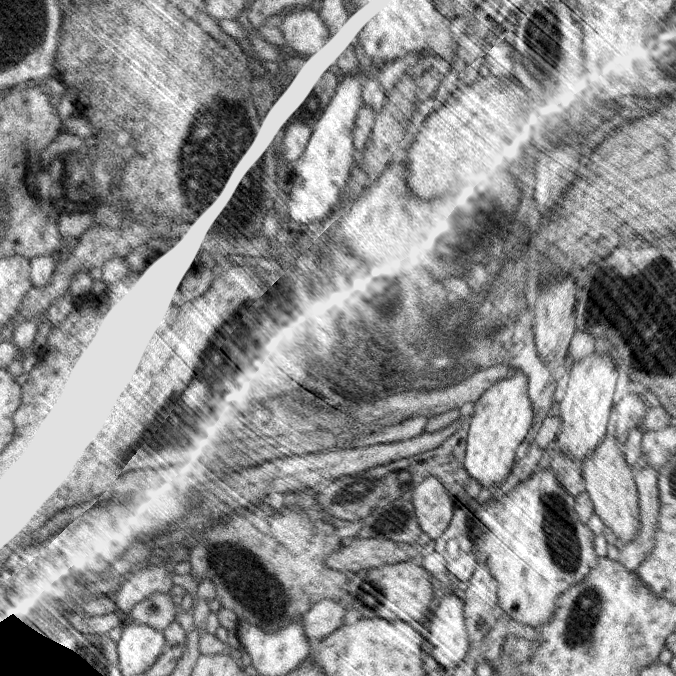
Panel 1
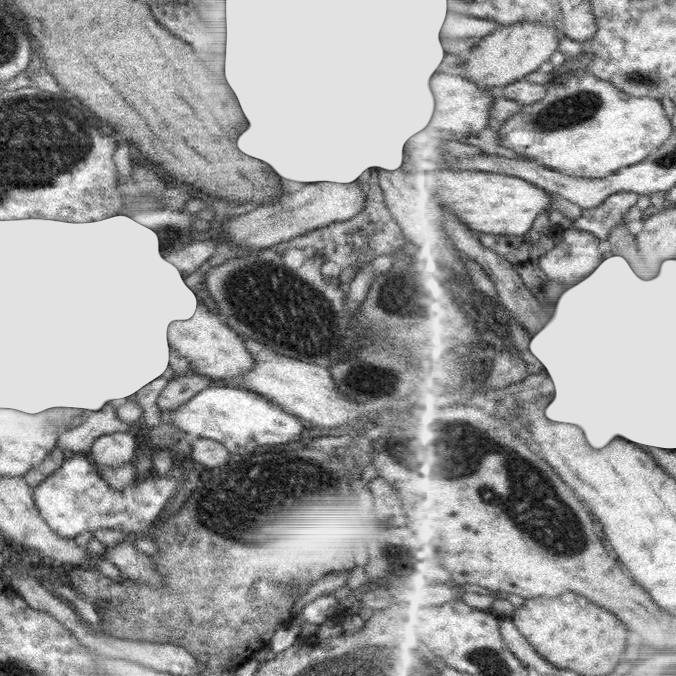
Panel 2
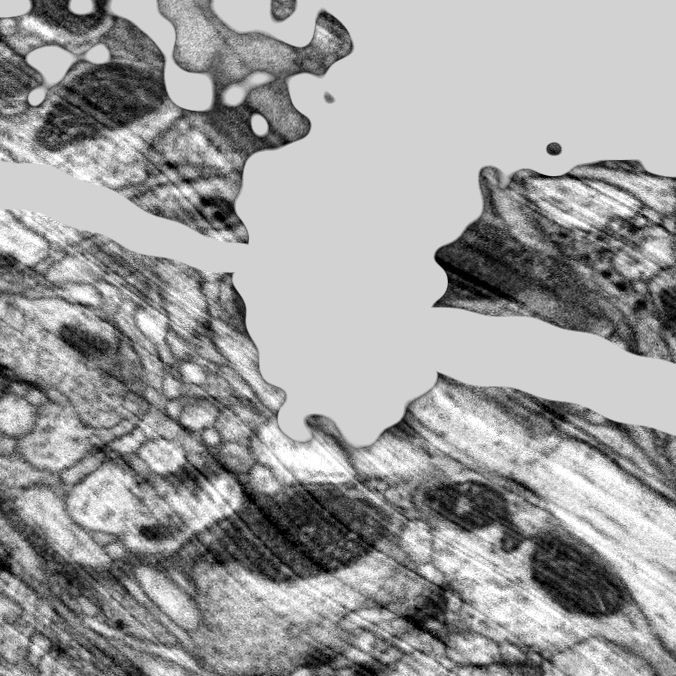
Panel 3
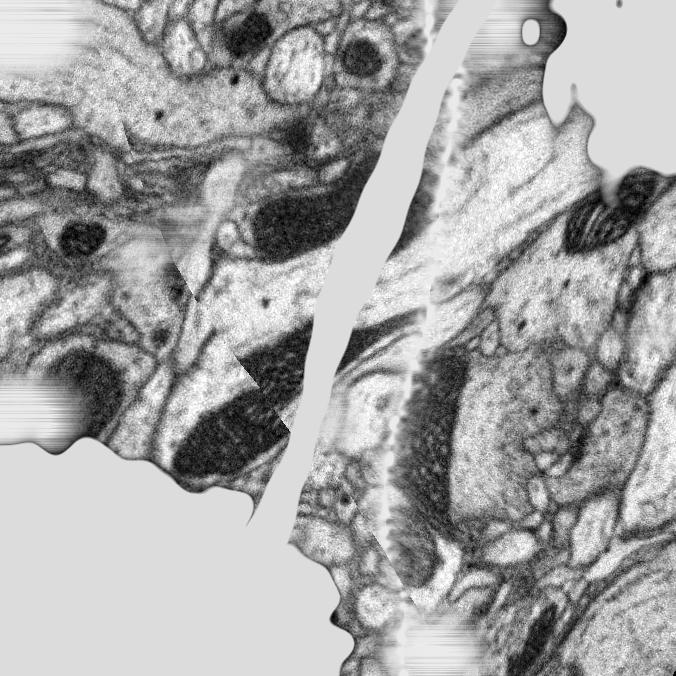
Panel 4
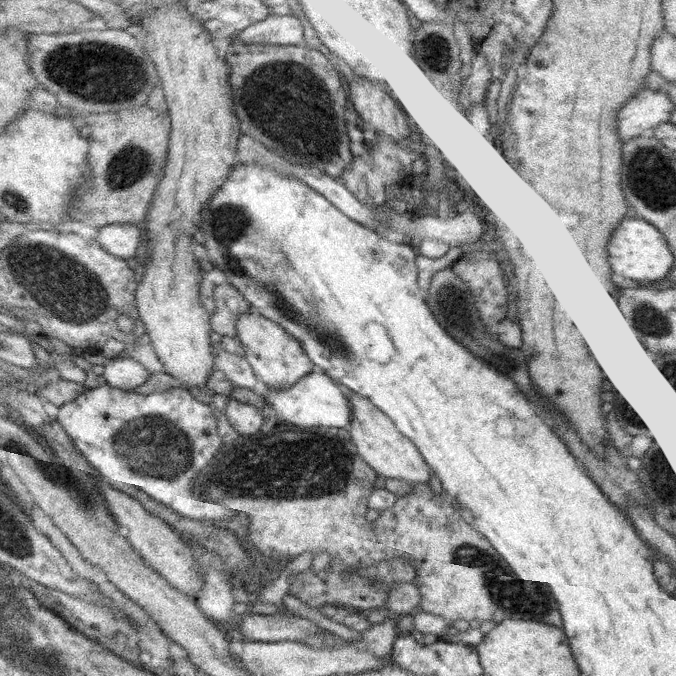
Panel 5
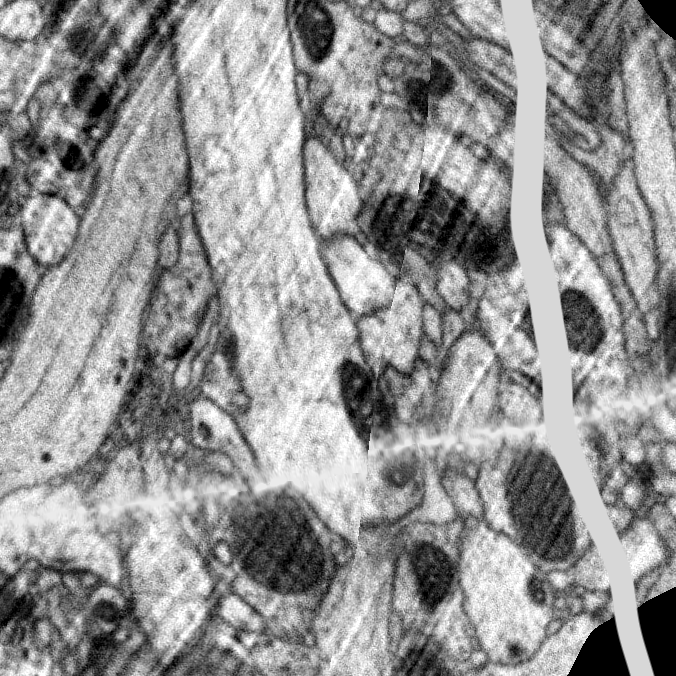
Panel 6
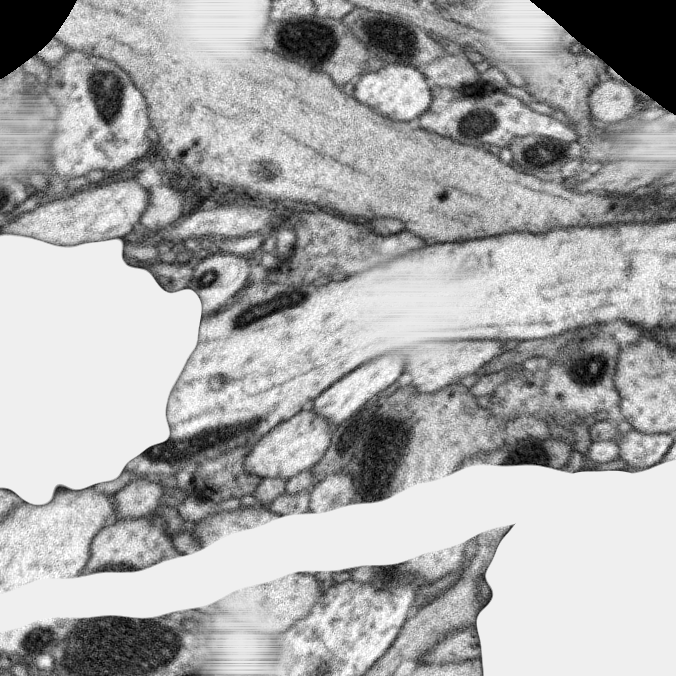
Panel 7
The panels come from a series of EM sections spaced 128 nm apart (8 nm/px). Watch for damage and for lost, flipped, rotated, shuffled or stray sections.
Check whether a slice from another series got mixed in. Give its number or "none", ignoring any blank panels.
none

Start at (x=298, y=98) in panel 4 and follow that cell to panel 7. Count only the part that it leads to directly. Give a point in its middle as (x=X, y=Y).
(x=398, y=92)

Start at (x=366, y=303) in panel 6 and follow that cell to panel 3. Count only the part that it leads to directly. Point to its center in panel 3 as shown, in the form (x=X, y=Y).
(x=295, y=451)

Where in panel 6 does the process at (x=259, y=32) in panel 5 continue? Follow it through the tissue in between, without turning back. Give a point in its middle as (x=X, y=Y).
(x=236, y=611)

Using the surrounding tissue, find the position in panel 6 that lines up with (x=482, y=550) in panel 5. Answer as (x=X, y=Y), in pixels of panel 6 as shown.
(x=303, y=55)

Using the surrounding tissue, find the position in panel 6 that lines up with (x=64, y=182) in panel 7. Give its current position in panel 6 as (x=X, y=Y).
(x=102, y=551)

